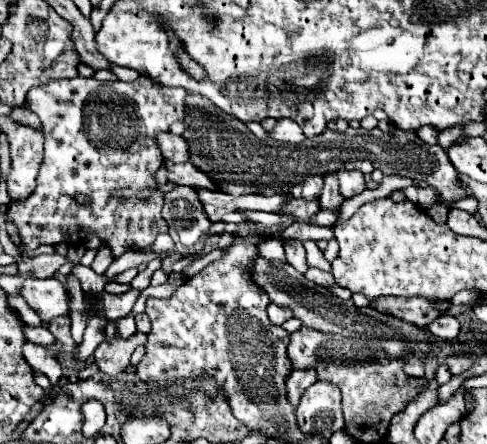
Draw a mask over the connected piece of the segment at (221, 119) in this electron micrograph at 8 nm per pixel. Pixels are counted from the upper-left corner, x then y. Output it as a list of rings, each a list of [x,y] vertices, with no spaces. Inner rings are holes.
[[[200,94],[186,96],[186,132],[182,138],[188,144],[190,162],[214,180],[220,192],[232,196],[246,196],[258,186],[272,186],[286,192],[290,186],[302,182],[310,174],[324,176],[326,172],[338,172],[348,160],[370,160],[384,176],[406,176],[418,182],[418,186],[438,186],[438,194],[446,202],[454,202],[466,196],[466,190],[458,182],[458,172],[450,164],[448,154],[436,144],[424,144],[414,132],[402,132],[394,128],[382,134],[380,128],[348,128],[346,132],[324,130],[314,138],[306,138],[300,144],[276,142],[270,138],[256,138],[244,122],[230,114],[224,114],[208,98]]]

